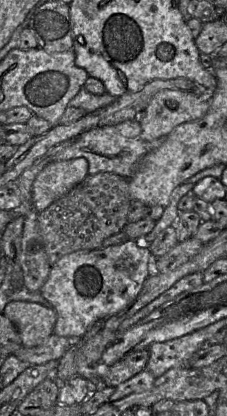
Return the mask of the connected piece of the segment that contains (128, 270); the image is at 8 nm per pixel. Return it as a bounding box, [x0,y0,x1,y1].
[42,237,151,340]

